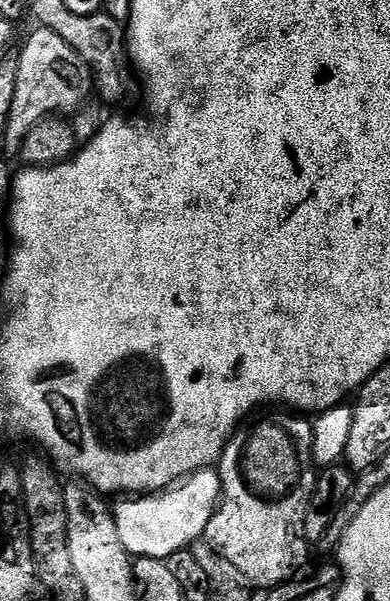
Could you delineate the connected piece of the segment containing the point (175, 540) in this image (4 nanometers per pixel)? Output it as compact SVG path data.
M214 468L197 470L189 478L183 478L177 484L149 496L130 496L117 507L113 507L112 513L116 522L116 532L120 536L120 544L134 558L161 558L168 559L177 550L190 550L194 543L205 535L208 528L208 520L218 509L218 500L222 497L222 481L219 480L218 471Z

